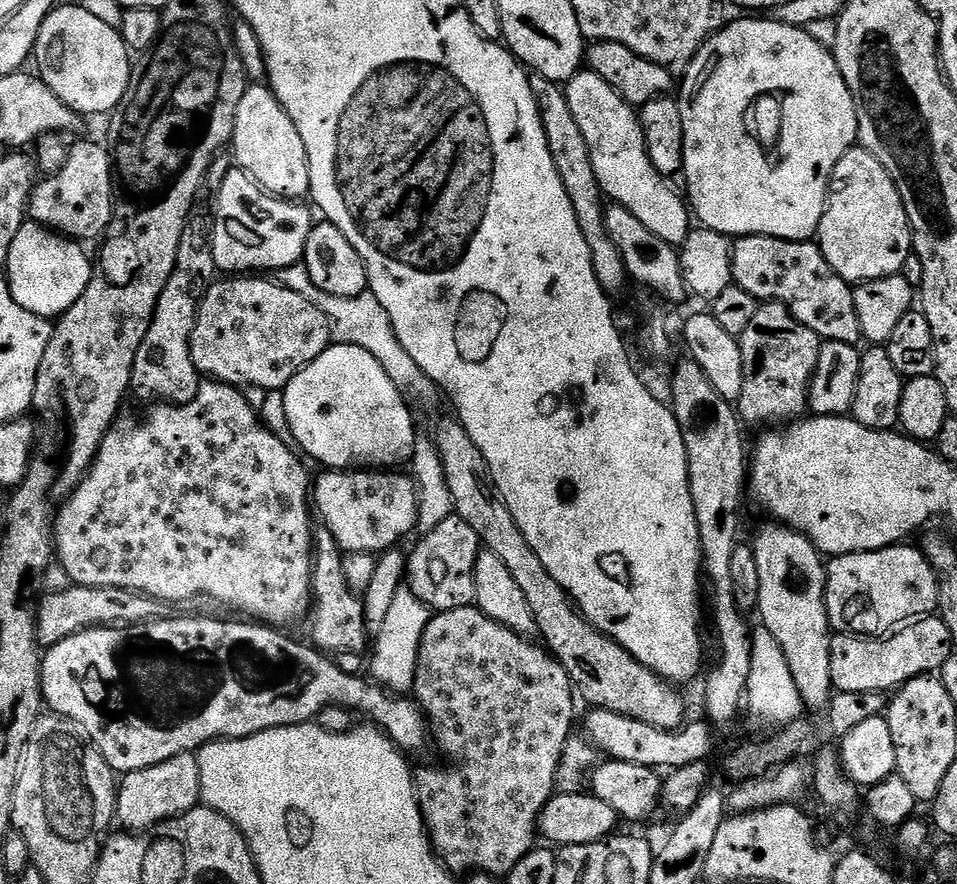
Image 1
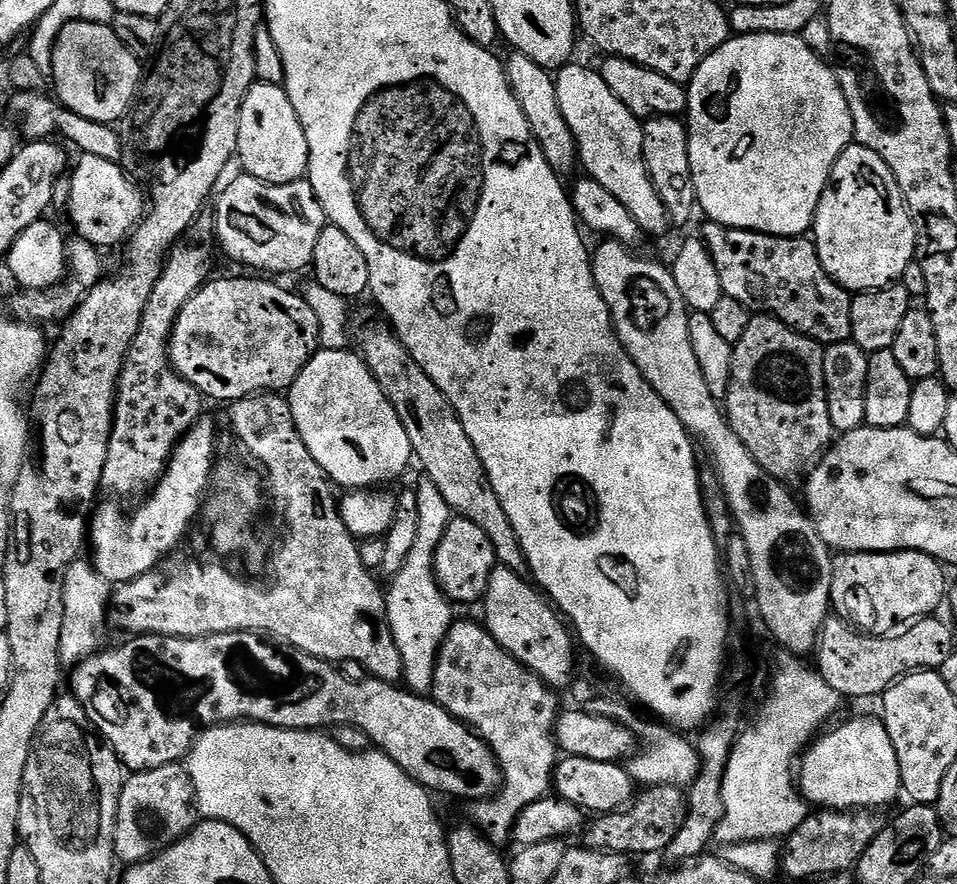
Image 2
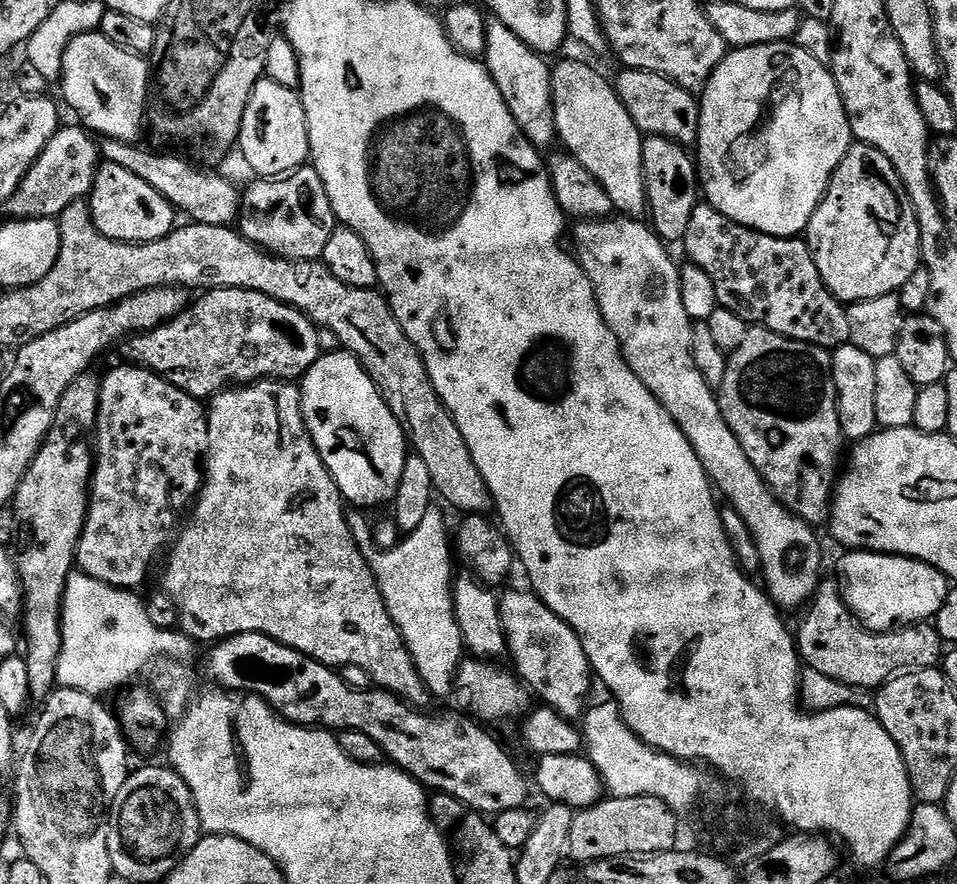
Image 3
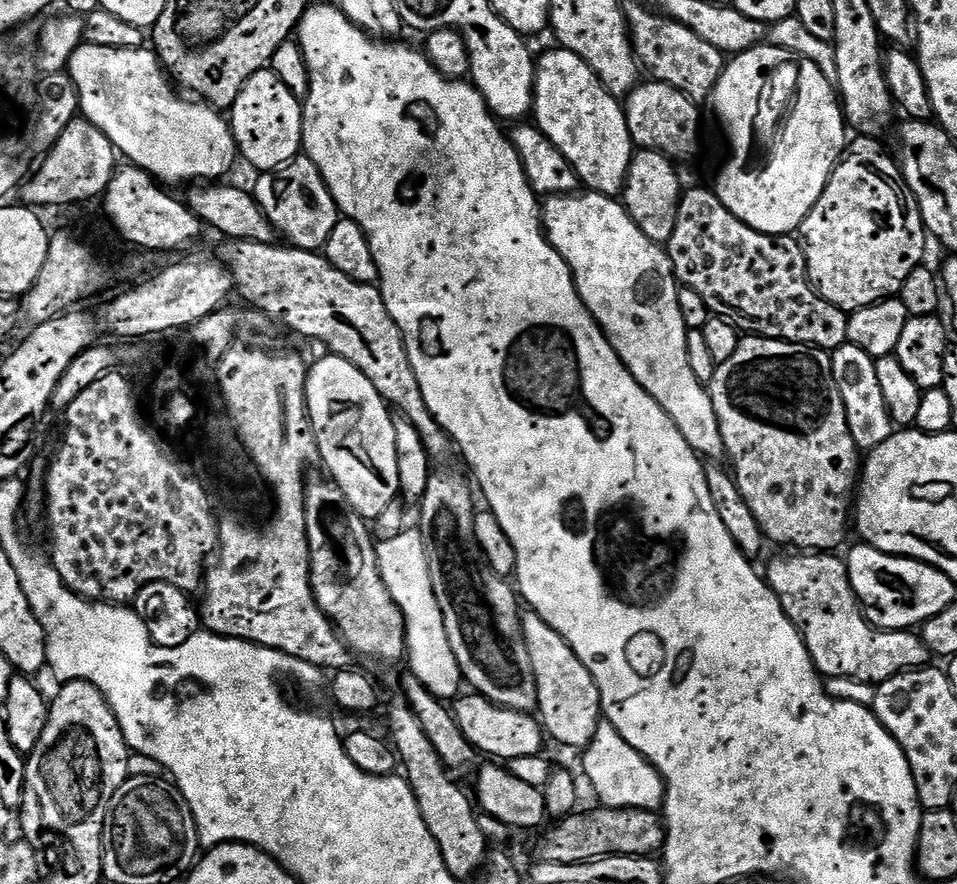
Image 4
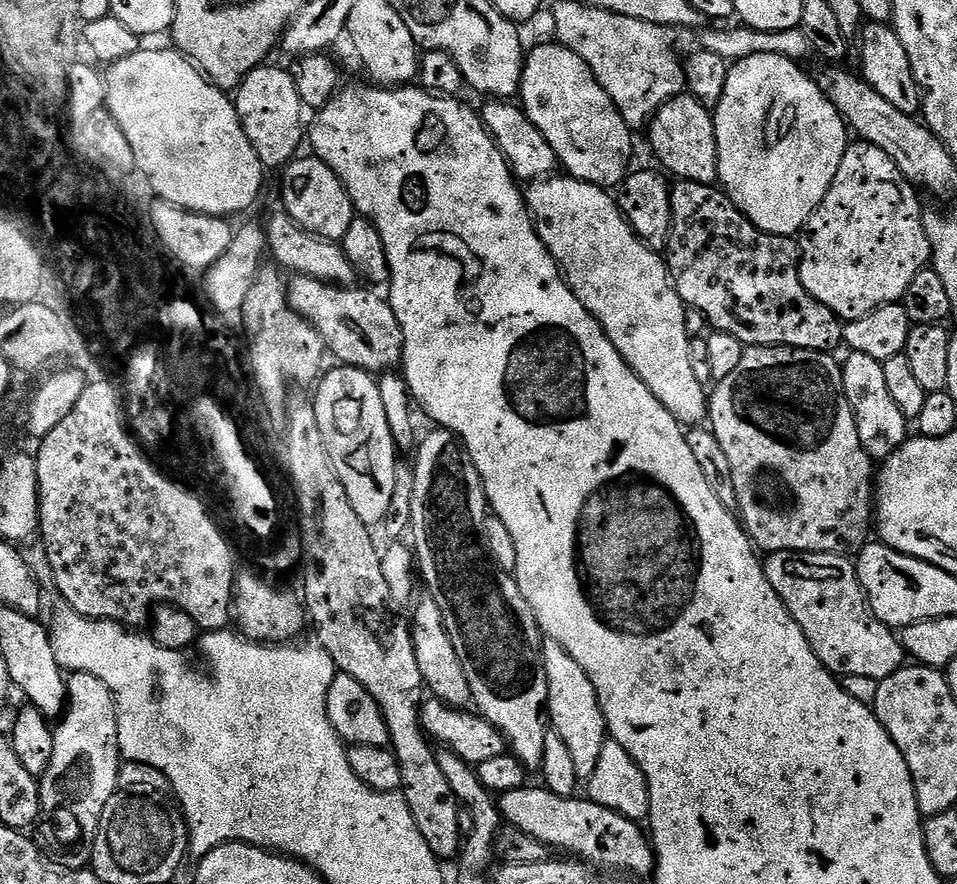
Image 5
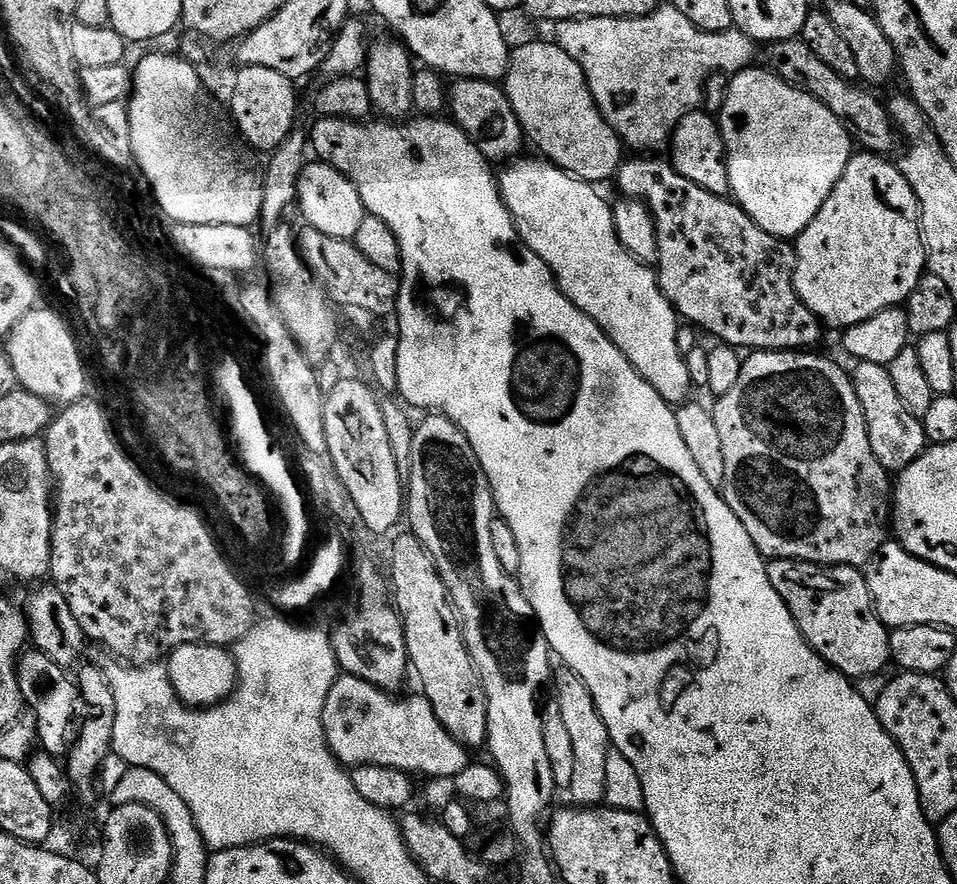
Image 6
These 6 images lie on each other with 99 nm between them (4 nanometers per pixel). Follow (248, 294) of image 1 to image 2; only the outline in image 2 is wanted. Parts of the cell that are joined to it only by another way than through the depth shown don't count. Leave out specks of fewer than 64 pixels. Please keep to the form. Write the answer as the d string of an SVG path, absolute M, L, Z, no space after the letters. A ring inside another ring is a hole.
M232 276L229 280L209 279L208 283L203 284L198 290L198 294L194 294L194 298L190 298L190 302L186 302L186 306L182 306L182 314L178 314L176 319L176 325L168 343L168 357L171 358L174 370L178 375L186 382L194 385L209 401L228 400L227 402L235 402L244 400L247 396L266 392L283 393L285 390L291 389L292 384L298 378L298 374L302 374L302 370L310 363L320 348L320 323L314 310L310 310L310 306L305 302L303 295L299 291L291 292L290 289L283 288L280 284L271 284L268 281L271 279L256 279L260 280L251 280L248 276Z

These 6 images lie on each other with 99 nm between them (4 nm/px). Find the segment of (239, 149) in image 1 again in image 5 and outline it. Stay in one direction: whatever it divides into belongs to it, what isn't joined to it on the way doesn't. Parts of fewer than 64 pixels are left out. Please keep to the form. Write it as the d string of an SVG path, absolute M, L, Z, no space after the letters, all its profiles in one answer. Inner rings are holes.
M261 66L252 71L234 96L240 115L240 125L246 130L260 161L269 169L283 169L301 151L300 143L306 140L305 109L296 89L296 77L291 71Z

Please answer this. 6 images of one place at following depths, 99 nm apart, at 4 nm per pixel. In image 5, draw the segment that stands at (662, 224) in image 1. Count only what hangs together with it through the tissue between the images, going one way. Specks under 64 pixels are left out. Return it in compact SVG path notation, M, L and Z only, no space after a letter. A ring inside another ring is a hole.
M559 42L551 43L540 44L533 52L531 49L527 53L520 83L519 103L528 115L529 122L538 126L538 130L542 130L542 138L550 142L559 167L567 175L587 184L597 184L599 188L605 190L615 189L623 184L630 171L628 163L632 160L633 129L629 128L620 111L614 106L610 94L602 90L590 66L586 66L586 62L578 58L578 54L564 48Z

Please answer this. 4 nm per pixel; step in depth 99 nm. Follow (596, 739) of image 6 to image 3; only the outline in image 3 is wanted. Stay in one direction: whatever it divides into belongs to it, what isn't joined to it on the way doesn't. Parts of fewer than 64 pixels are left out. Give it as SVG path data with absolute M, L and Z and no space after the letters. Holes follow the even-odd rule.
M531 590L508 592L505 596L501 595L499 601L504 637L508 643L507 655L512 656L513 662L516 663L516 668L514 667L515 675L535 695L537 692L544 699L541 701L547 707L553 708L557 715L563 716L571 722L579 721L586 711L584 699L588 696L588 687L594 684L594 673L586 658L586 650L582 646L578 634L566 621L558 618L558 614L554 614L554 610L550 610L550 606L541 602L540 597Z

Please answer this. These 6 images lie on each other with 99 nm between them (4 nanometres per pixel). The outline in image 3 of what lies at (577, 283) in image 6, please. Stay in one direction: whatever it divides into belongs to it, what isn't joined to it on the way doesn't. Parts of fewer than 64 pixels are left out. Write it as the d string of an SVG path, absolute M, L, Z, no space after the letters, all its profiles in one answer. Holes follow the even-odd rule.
M609 218L577 223L577 228L572 232L573 245L571 244L575 258L580 263L580 269L590 278L592 289L596 291L596 301L602 310L602 318L616 335L616 341L620 343L620 352L626 358L630 370L638 374L638 378L647 386L650 394L654 394L654 398L670 414L670 418L674 418L682 434L686 434L715 491L728 499L725 500L727 507L734 509L746 522L758 546L758 567L764 571L763 583L772 603L780 610L800 607L803 609L822 583L820 544L812 533L815 532L813 525L807 524L785 508L782 501L764 483L750 458L746 458L746 450L742 450L738 438L734 438L734 430L730 430L720 409L717 393L708 385L706 378L698 374L698 366L694 366L694 321L686 314L686 306L682 306L680 268L672 261L671 254L664 249L667 248L665 241L661 240L647 223L640 223L644 222L636 218Z

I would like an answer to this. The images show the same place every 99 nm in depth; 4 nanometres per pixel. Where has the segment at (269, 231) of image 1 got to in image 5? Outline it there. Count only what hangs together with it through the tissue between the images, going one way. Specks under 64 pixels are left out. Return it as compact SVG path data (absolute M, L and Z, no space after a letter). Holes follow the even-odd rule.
M315 154L307 155L293 159L283 169L284 177L280 180L280 196L284 199L283 211L287 212L290 218L294 218L298 226L322 237L323 240L343 241L346 230L350 230L350 222L354 218L352 199L348 197L348 191L338 174L334 174L334 170L326 166L326 162L322 162Z

